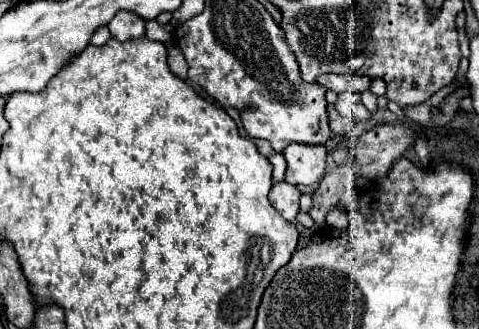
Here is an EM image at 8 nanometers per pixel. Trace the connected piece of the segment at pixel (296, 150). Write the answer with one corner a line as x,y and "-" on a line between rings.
292,143
282,153
286,157
286,175
284,181
290,185
316,185
326,171
326,149
320,147
304,147
300,143

